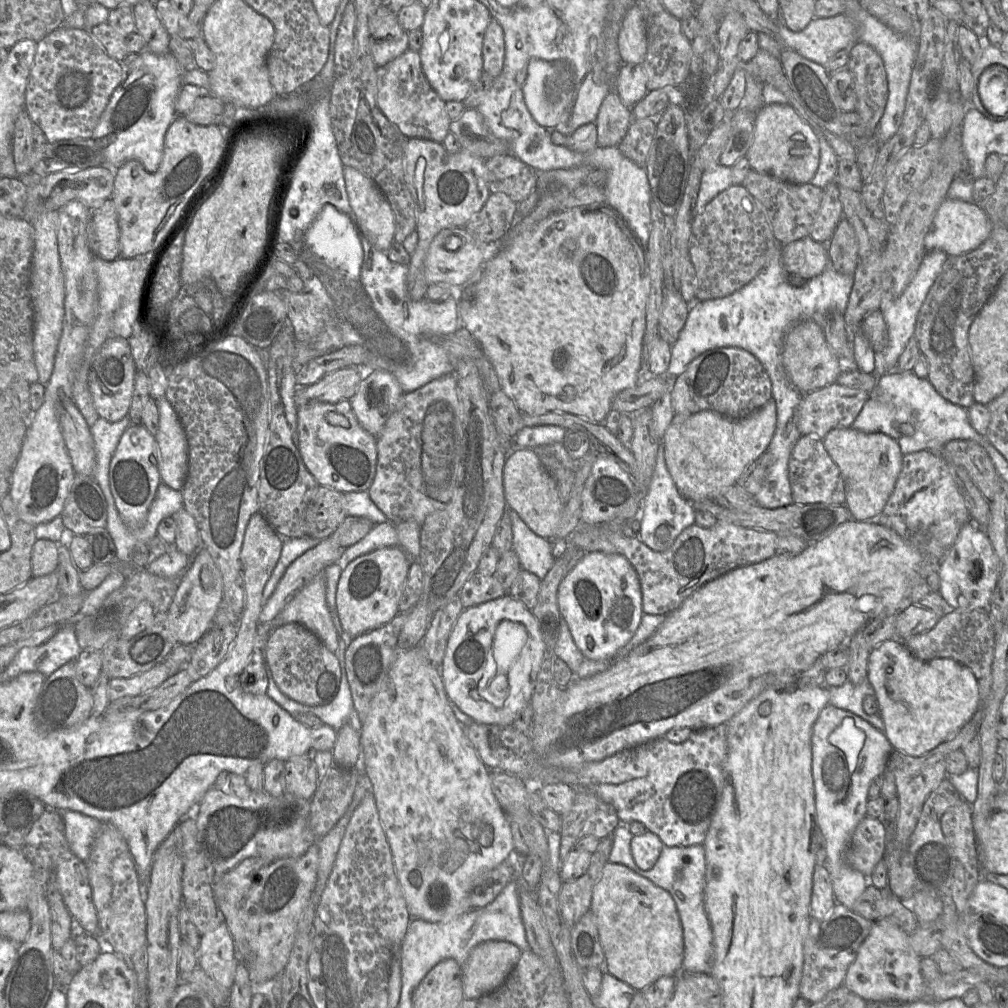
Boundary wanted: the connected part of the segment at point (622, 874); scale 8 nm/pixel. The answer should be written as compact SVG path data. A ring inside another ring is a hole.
M607 862L593 889L590 911L605 954L605 972L635 991L643 991L662 976L682 973L683 928L675 902L666 890L624 865Z

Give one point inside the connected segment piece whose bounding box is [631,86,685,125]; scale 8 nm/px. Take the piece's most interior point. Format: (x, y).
(652, 105)

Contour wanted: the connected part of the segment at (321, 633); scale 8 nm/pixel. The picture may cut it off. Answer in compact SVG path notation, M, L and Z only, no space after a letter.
M323 574L316 575L303 586L271 623L273 628L288 623L299 623L314 633L330 652L335 653L338 648L338 635L326 603L326 581Z

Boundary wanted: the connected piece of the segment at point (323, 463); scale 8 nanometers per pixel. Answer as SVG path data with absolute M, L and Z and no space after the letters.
M349 400L299 407L297 431L300 455L320 486L342 493L368 491L376 473L377 438L360 425Z

